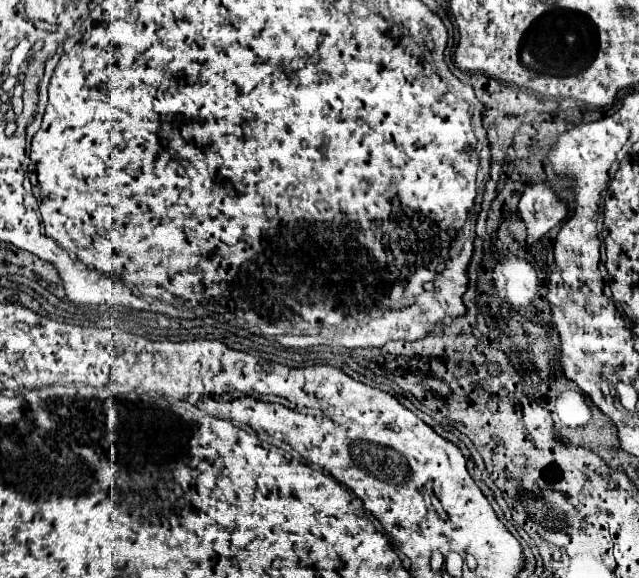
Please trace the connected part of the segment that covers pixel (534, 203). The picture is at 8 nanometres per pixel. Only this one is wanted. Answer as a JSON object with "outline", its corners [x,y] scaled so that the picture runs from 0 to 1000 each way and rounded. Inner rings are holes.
{"outline":[[[836,317],[823,324],[811,351],[811,372],[826,393],[826,420],[839,420],[864,393],[879,386],[886,369],[889,355],[858,317]]]}

